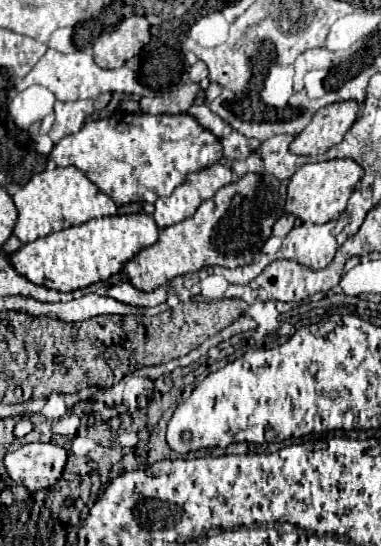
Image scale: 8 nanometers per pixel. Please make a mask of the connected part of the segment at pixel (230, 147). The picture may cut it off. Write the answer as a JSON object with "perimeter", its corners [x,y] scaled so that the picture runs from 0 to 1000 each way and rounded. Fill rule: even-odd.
{"perimeter":[[[604,238],[583,256],[583,271],[598,297],[614,297],[614,293],[640,293],[661,278],[672,278],[682,271],[682,260],[667,253],[646,253],[619,238]]]}

